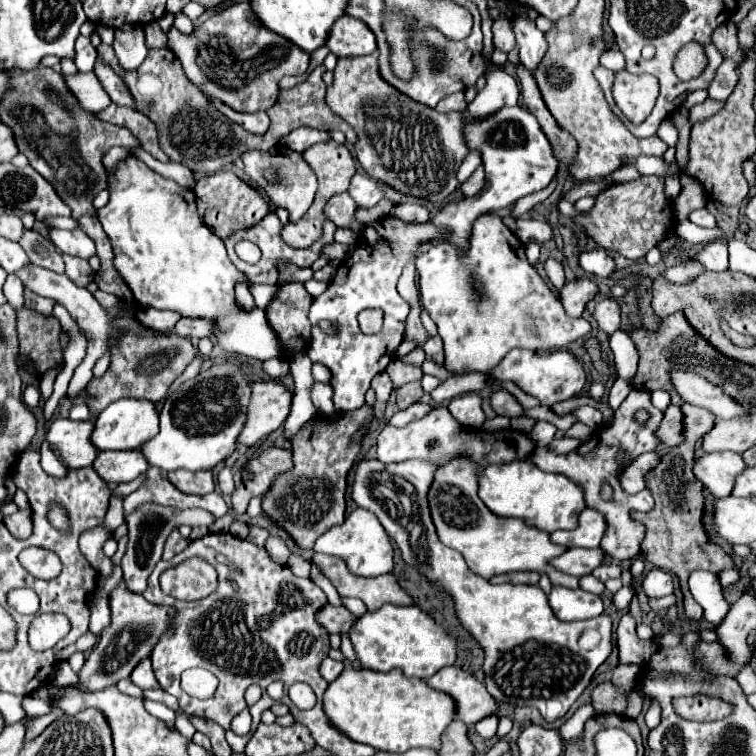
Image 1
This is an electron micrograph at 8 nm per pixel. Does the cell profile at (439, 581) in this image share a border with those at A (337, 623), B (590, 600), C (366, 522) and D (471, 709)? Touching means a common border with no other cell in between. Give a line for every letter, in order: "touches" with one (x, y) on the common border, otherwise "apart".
A: apart
B: touches (567, 621)
C: touches (378, 520)
D: touches (490, 693)

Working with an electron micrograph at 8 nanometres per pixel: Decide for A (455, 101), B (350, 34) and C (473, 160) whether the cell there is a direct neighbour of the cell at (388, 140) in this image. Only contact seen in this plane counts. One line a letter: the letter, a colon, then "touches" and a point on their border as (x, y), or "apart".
A: touches (448, 111)
B: touches (357, 56)
C: touches (458, 169)

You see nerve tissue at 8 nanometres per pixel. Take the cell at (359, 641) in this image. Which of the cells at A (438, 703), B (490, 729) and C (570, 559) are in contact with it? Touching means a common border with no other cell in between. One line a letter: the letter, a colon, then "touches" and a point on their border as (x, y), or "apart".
A: touches (395, 668)
B: apart
C: apart

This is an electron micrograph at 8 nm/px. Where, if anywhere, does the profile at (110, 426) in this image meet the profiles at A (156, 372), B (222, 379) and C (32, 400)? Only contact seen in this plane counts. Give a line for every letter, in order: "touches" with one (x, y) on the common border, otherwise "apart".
A: touches (124, 397)
B: touches (155, 434)
C: apart

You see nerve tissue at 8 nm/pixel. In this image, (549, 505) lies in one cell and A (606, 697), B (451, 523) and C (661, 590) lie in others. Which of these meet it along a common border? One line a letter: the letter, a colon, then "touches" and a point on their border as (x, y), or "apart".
A: apart
B: touches (505, 516)
C: apart

